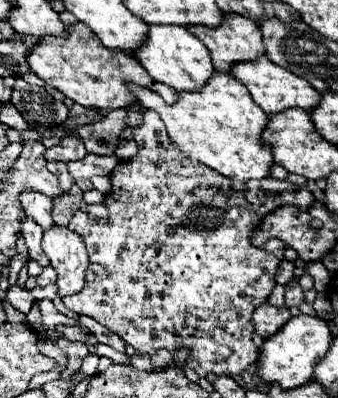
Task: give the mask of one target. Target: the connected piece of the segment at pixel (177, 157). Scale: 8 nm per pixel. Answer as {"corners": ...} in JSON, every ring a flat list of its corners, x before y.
{"corners":[[143,111,143,125,135,127,133,139,139,143,139,153,135,157,131,157,129,161,119,163,117,169,111,175,111,193,105,197,105,207,109,209,109,219,107,221,95,221,95,219,89,219,89,215,85,211,77,211,73,215,73,219,69,221,69,229,79,233,83,237,85,245,87,245,89,269,87,269,87,275,85,275,85,287,77,295,63,297,63,303,65,303,67,309,75,311,77,315,89,315,95,321,99,321,101,325,109,327,125,343,129,343,137,353,153,353,155,349,161,349,161,347,173,351,175,347,185,345,191,351,191,357,189,357,187,365,191,369,195,369,199,377,207,377,209,373,215,373,215,375,237,375,237,373,245,371,247,367,251,367,253,363,257,363,257,359,259,359,259,349,253,345,253,339,251,339,253,331,255,331,253,325,251,325,251,315,253,315,253,311,259,305,263,305,269,299,271,291,275,289,275,285,277,285,275,283,277,265,281,265,283,253,285,253,285,245,281,241,269,241,263,247,255,247,251,243,253,233,257,231,259,223,269,213,273,213,277,207,281,207,281,205,295,205,301,211,305,211,305,209,309,209,315,203,315,197,305,187,301,187,297,191,295,189,283,189,283,187,279,187,281,183,277,179,271,179,271,177,261,179,261,181,249,181,249,183,243,183,241,187,233,187,231,181,225,179,223,175,219,175,217,171,213,171,213,169,209,169,209,167,185,157,179,151,179,147,165,133,165,125,163,125,161,117,157,113,153,113,153,111]]}

